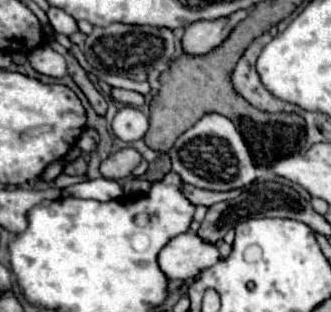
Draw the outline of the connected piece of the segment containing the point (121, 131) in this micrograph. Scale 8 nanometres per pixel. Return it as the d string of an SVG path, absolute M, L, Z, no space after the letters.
M125 105L117 111L113 119L113 133L123 141L137 141L143 139L149 127L149 119L145 113L141 113L137 107Z

